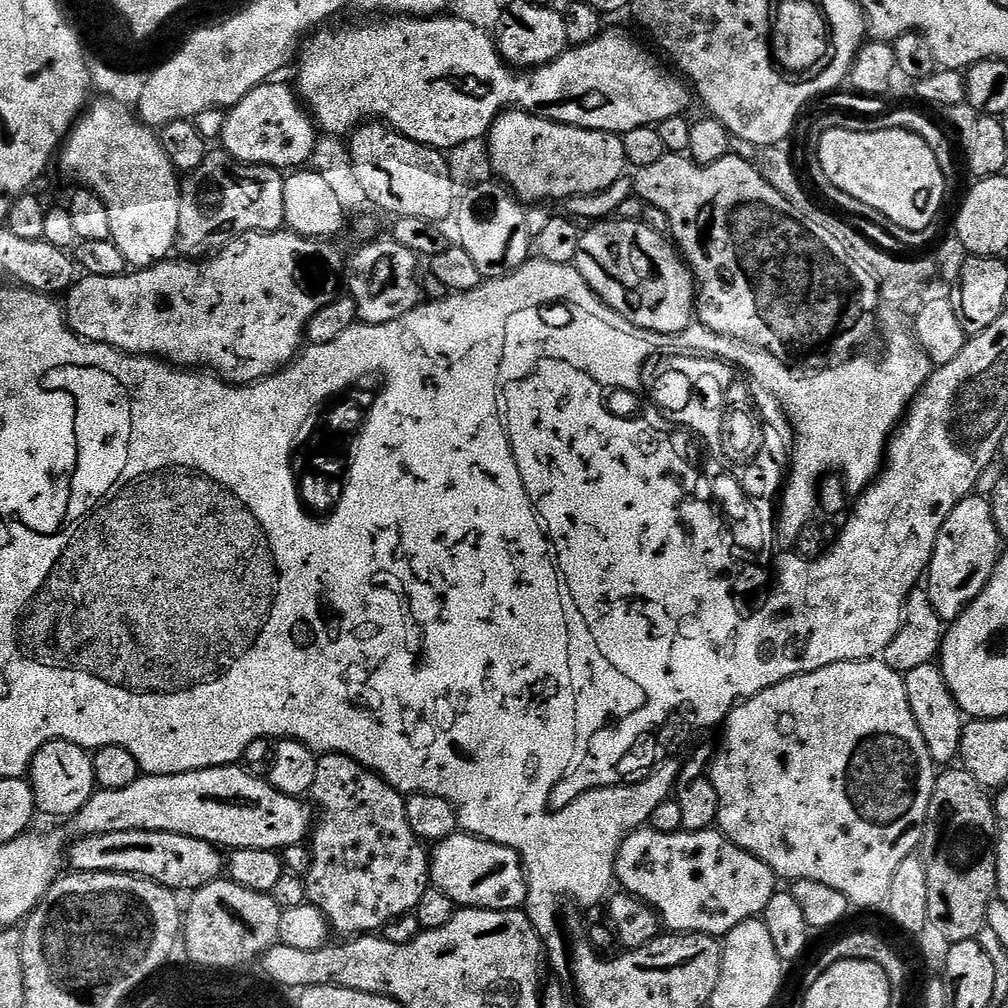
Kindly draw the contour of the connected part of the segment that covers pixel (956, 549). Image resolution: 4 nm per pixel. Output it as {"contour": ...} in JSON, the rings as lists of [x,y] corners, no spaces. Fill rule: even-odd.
{"contour":[[[972,520],[968,528],[964,524],[958,525],[956,544],[941,542],[936,545],[932,562],[926,573],[926,591],[932,609],[945,622],[955,621],[956,617],[984,591],[996,570],[996,565],[1000,562],[1002,549],[996,544],[987,544],[987,540],[994,536],[994,532],[989,521],[984,520]]]}

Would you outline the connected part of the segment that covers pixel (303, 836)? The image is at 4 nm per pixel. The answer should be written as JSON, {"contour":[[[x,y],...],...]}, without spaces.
{"contour":[[[228,764],[225,768],[207,768],[206,770],[194,770],[193,772],[187,772],[186,774],[170,774],[169,776],[149,776],[147,774],[141,775],[139,779],[136,779],[133,784],[130,784],[122,789],[103,789],[97,790],[92,793],[91,800],[88,801],[87,804],[84,805],[83,808],[80,809],[79,812],[76,813],[74,817],[74,823],[76,823],[77,833],[86,835],[86,836],[94,836],[97,832],[117,832],[118,830],[134,830],[135,828],[145,828],[146,830],[158,830],[159,832],[177,832],[178,834],[186,834],[187,836],[194,836],[196,838],[202,838],[203,840],[209,840],[212,844],[217,846],[225,846],[224,844],[229,844],[229,849],[237,850],[239,848],[261,848],[262,850],[266,850],[267,852],[275,852],[277,850],[292,850],[295,849],[295,844],[300,844],[309,839],[310,833],[313,831],[314,828],[314,818],[312,820],[312,812],[310,809],[307,808],[306,805],[303,804],[304,800],[297,798],[295,796],[291,796],[290,794],[286,794],[281,792],[275,788],[271,779],[265,778],[263,780],[260,776],[255,776],[252,772],[247,772],[246,769],[240,768],[244,766],[237,766],[236,764]]]}

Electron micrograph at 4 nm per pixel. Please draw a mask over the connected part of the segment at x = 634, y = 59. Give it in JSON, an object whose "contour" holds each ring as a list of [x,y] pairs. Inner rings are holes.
{"contour":[[[604,30],[596,39],[569,47],[558,59],[539,65],[528,84],[532,87],[532,100],[536,104],[577,104],[582,111],[592,112],[596,119],[593,121],[599,122],[605,129],[627,130],[658,126],[666,118],[687,113],[687,108],[692,104],[692,92],[687,88],[689,85],[685,77],[669,68],[664,68],[663,62],[630,33]]]}

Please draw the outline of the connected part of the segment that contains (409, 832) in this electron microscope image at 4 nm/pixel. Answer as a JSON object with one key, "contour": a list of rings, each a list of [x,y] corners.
{"contour":[[[324,754],[319,757],[316,765],[316,781],[315,787],[325,788],[326,791],[320,796],[320,804],[324,807],[324,818],[315,825],[314,831],[310,836],[310,845],[312,844],[312,868],[320,875],[320,907],[321,913],[336,916],[345,916],[346,919],[341,922],[340,928],[344,934],[376,934],[381,931],[380,927],[383,924],[388,924],[391,920],[396,920],[399,916],[415,913],[416,908],[419,906],[419,900],[422,898],[425,891],[430,888],[428,882],[428,852],[426,849],[425,841],[417,836],[416,831],[410,826],[408,821],[408,805],[405,797],[401,795],[397,789],[393,788],[383,776],[372,771],[371,768],[365,768],[364,765],[352,759],[350,756],[343,754]]]}

